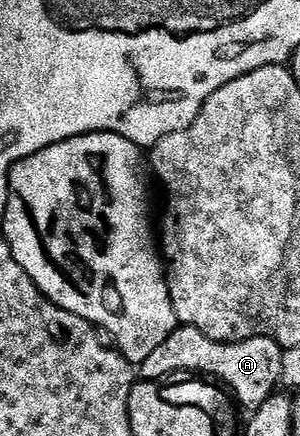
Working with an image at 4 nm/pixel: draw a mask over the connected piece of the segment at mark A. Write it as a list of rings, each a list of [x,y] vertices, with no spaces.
[[[184,325],[172,330],[152,351],[152,355],[142,361],[140,373],[148,381],[167,377],[169,373],[205,375],[225,386],[241,408],[243,405],[247,411],[253,411],[275,396],[280,385],[283,352],[282,346],[270,337],[253,337],[247,341],[217,341],[208,339],[204,331]]]

